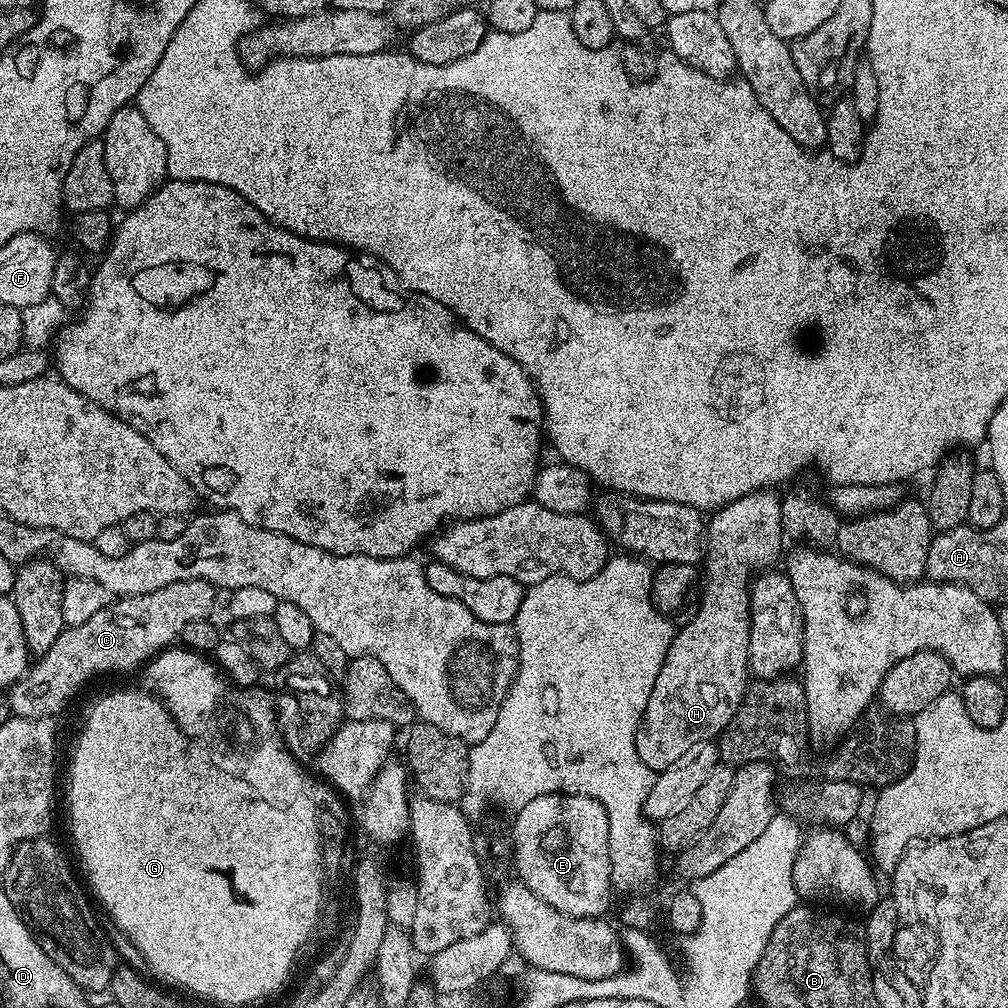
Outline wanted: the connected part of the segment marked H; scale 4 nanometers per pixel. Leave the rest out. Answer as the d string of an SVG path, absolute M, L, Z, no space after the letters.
M761 490L759 492L751 492L737 500L731 500L725 504L723 508L717 508L711 513L710 519L706 524L706 555L702 561L702 599L698 614L694 614L694 618L688 624L683 625L673 635L672 645L666 654L666 662L662 662L662 670L658 670L658 678L654 678L654 686L650 690L650 702L646 702L646 710L644 717L640 719L640 728L636 732L636 749L638 750L638 758L642 758L642 762L647 768L651 768L653 773L659 774L664 769L670 767L673 758L691 752L696 744L703 740L715 741L721 735L730 722L730 718L734 718L734 714L738 710L738 706L744 701L744 693L748 691L750 681L750 673L748 667L748 647L750 646L750 618L748 612L748 593L750 585L754 577L773 567L772 564L780 556L780 547L784 544L784 528L785 521L782 518L782 501L775 496L775 491Z

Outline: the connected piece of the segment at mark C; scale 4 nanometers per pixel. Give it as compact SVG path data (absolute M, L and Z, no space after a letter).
M204 580L174 582L150 594L113 599L105 608L98 610L98 614L86 618L86 622L78 626L66 626L62 634L58 634L54 646L50 646L50 650L46 650L46 654L29 667L21 680L8 689L6 695L13 716L31 720L59 717L59 712L79 694L80 687L87 680L92 680L95 676L104 676L107 672L128 672L136 667L139 669L152 657L159 656L161 652L173 647L179 641L182 626L195 620L209 619L213 615L211 612L216 604L216 595L217 589Z

